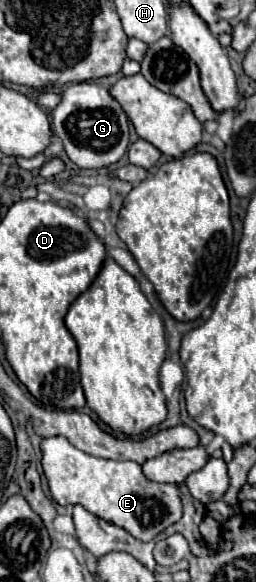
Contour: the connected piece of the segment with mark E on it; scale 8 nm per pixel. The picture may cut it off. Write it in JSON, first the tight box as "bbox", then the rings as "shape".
{"bbox":[43,436,183,542],"shape":[[[55,436],[45,438],[43,450],[43,472],[49,482],[51,496],[61,506],[81,504],[85,510],[97,518],[111,522],[141,542],[153,540],[157,534],[165,532],[171,524],[179,522],[183,516],[183,504],[179,498],[179,488],[175,484],[153,484],[143,474],[137,462],[121,462],[95,458],[77,450],[67,438]]]}

